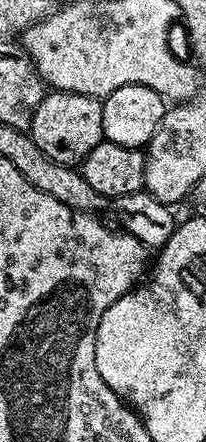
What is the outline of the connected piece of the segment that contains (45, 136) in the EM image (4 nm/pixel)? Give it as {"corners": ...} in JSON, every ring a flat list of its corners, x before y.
{"corners":[[51,90,49,93,43,94,40,105,30,122,28,133,36,141,36,145,40,145,40,149,44,149,44,153,48,153,48,157,52,157,52,161,71,165,81,164,82,160,88,157,88,153,92,153,92,149,96,149,96,145,103,142,104,139,102,134,102,99,71,91]]}

